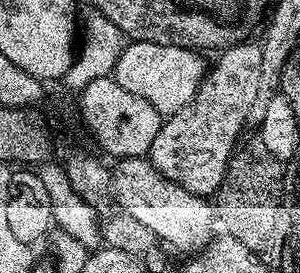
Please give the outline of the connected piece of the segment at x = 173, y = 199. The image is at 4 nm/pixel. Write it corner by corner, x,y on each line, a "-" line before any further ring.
128,158
112,170
113,181
110,187
113,199
121,205
121,211
139,220
164,242
190,240
207,245
213,235
212,226
216,221
213,205
205,198
196,196
167,180
157,172
149,159

